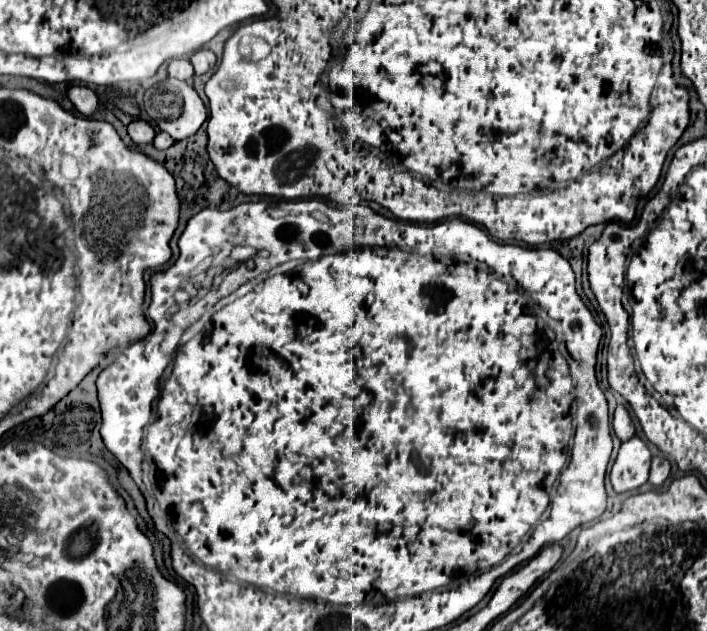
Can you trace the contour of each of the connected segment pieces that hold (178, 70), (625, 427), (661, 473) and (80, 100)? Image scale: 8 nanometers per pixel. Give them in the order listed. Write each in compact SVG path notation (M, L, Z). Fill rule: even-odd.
M186 58L172 60L168 64L168 76L170 78L176 78L176 80L190 80L194 76L194 70L192 70L190 60L186 60Z
M618 406L618 408L616 408L612 426L614 426L616 436L618 436L622 442L630 440L630 438L634 436L634 432L636 432L636 430L634 430L634 422L632 422L632 418L630 418L630 412L628 412L624 406Z
M652 458L652 468L650 468L650 478L648 482L652 486L660 486L666 478L670 476L670 462L666 458Z
M72 86L68 90L70 102L76 106L76 110L84 116L92 116L98 110L98 96L84 86Z

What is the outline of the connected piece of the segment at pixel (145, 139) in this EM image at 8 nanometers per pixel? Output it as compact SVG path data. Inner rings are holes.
M136 120L136 122L128 124L128 136L132 138L134 144L152 144L156 132L154 132L154 128L148 122Z

